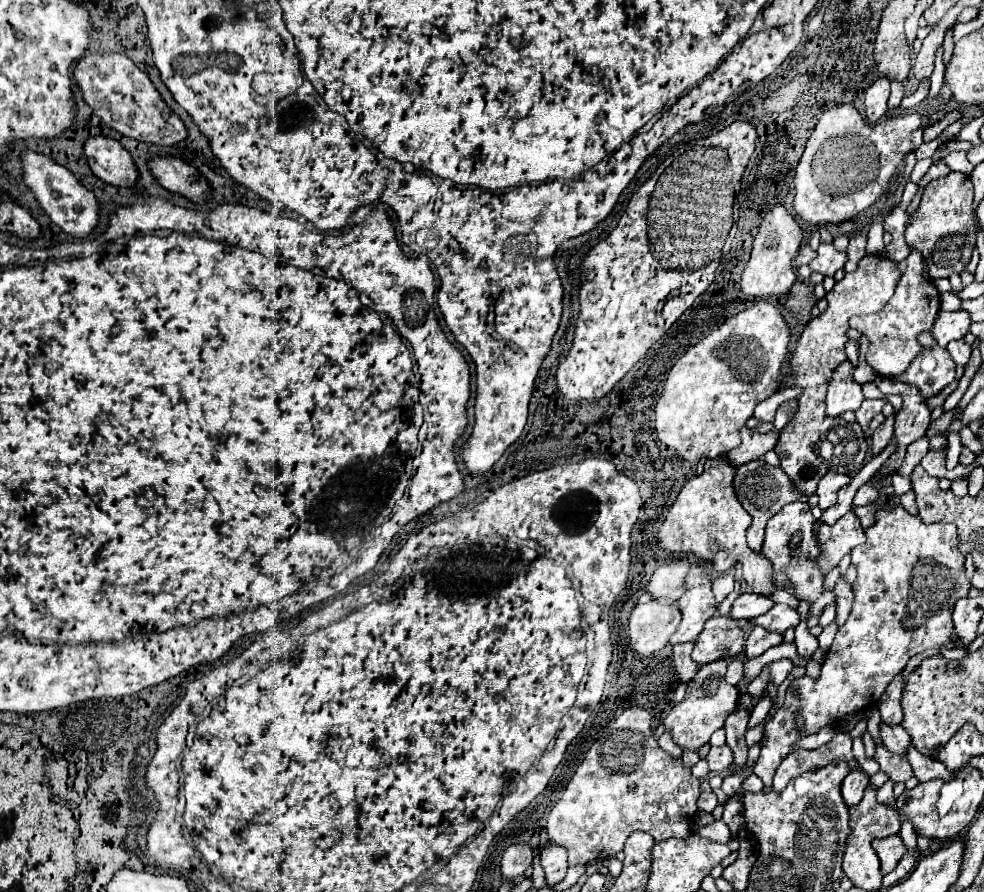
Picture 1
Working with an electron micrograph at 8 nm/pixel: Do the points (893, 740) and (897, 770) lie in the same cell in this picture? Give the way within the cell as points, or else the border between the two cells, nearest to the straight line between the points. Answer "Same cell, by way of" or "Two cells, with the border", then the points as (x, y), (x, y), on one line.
Two cells, with the border (882, 744), (886, 748), (888, 748), (889, 751), (894, 752), (894, 754), (906, 757)

